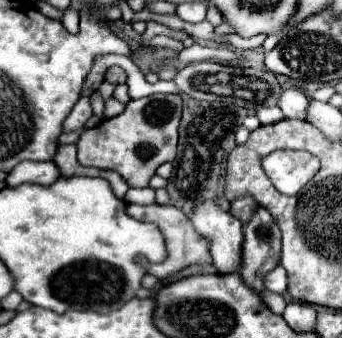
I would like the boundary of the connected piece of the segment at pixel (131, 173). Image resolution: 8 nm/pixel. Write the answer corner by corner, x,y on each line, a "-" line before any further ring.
153,94
131,100
123,114
101,120
95,128
87,128
77,144
77,160
83,166
117,170
131,188
149,186
149,178
157,166
169,162
177,154
177,128
181,120
181,98
177,94

